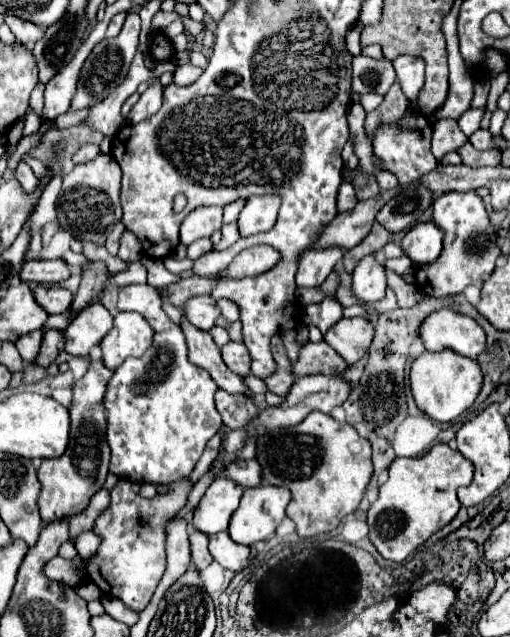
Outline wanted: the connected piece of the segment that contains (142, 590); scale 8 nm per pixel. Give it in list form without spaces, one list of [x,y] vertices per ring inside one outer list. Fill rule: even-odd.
[[[210,472],[206,476],[202,476],[194,488],[184,478],[184,480],[170,484],[172,486],[170,494],[154,496],[150,500],[134,494],[132,484],[126,480],[120,480],[112,488],[112,492],[110,492],[112,502],[102,512],[102,516],[98,516],[96,526],[94,526],[94,532],[102,534],[104,540],[102,540],[98,552],[86,560],[88,576],[92,578],[94,584],[98,584],[102,593],[107,592],[107,596],[114,596],[122,600],[128,608],[137,612],[142,611],[148,605],[154,594],[154,588],[160,582],[164,568],[166,568],[164,528],[166,528],[168,520],[186,504],[186,498],[188,498],[188,504],[176,516],[180,516],[180,518],[188,516],[192,512],[192,508],[198,506],[198,500],[204,496],[206,488],[212,482],[214,482],[214,476]]]

